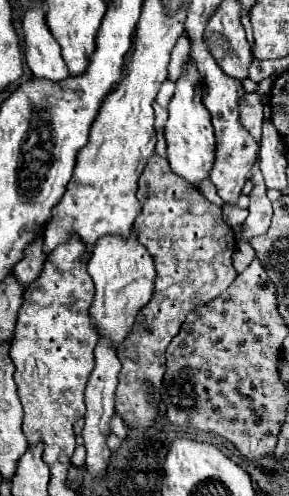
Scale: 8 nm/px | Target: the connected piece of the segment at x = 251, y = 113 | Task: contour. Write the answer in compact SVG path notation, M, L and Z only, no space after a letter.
M267 78L259 82L255 92L245 92L245 96L239 100L239 122L253 136L257 144L261 144L261 124L263 124L261 96L267 94L271 86L273 86L273 80Z

